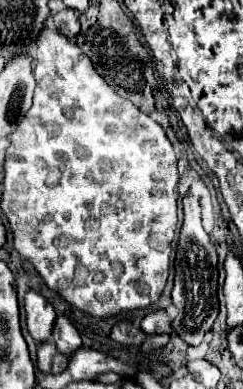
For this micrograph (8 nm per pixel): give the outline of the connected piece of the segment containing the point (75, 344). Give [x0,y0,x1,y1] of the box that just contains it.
[53,316,83,356]

